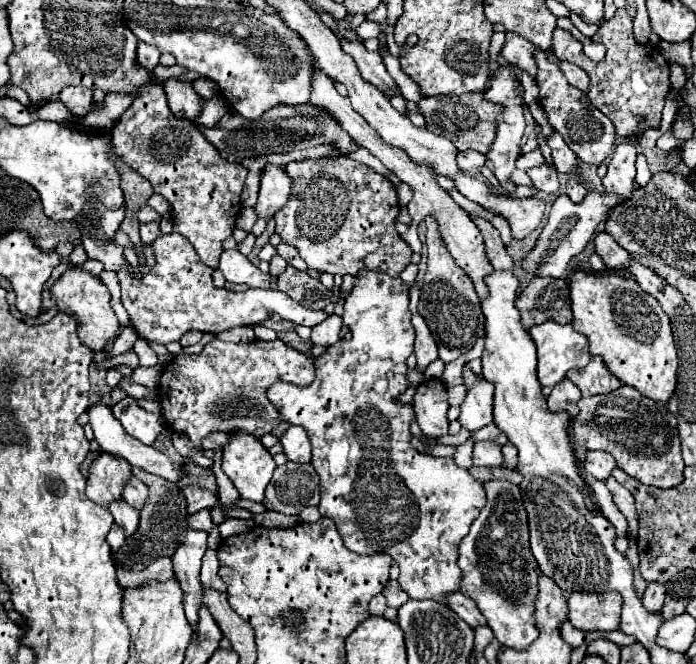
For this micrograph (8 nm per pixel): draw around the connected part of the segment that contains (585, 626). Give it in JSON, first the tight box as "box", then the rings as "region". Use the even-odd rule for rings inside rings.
{"box":[569,592,623,630],"region":[[[571,592],[569,596],[569,622],[579,630],[615,630],[619,628],[619,616],[623,598],[617,592],[593,594]]]}

